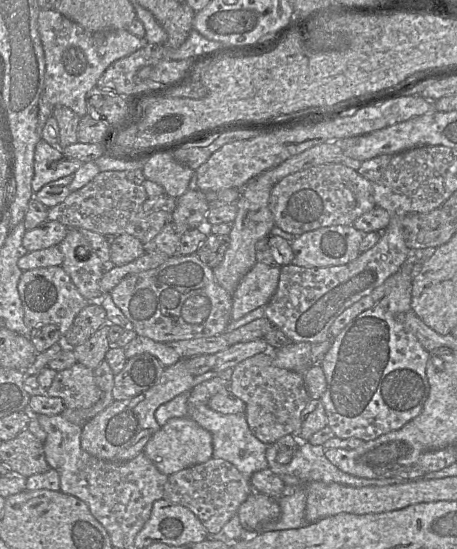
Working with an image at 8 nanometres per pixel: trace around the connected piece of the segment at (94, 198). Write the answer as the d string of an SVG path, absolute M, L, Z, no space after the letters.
M126 171L100 172L85 186L71 192L63 202L48 208L47 220L60 222L69 229L87 229L104 236L129 234L146 244L172 221L171 212L165 209L145 214L142 204L147 197L144 186L129 181Z

